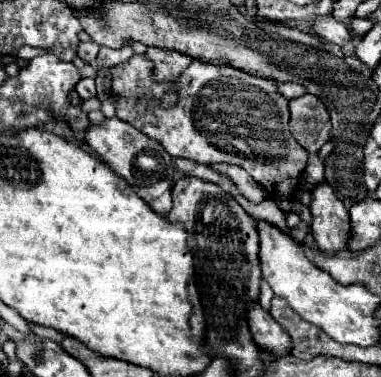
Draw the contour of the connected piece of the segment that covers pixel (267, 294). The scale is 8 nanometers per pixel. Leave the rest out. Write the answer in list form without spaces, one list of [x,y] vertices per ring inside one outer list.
[[[262,279],[261,286],[260,286],[259,303],[264,310],[269,312],[270,302],[273,297],[274,297],[274,293],[271,287],[269,286],[269,284],[267,284],[267,282],[265,282],[265,280]]]

